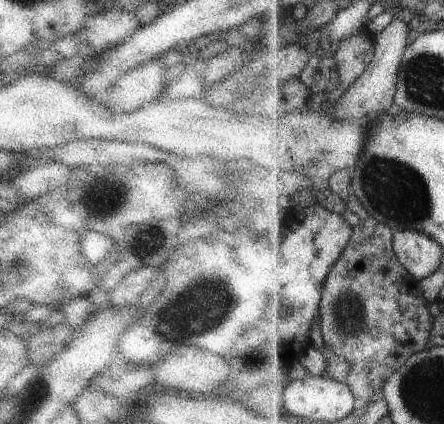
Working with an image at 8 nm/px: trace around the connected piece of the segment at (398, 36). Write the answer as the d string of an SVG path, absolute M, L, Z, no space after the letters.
M394 19L376 39L376 53L368 71L348 90L348 93L336 104L331 113L337 118L354 119L373 113L390 113L396 109L396 94L401 74L402 62L408 52L411 29L403 19Z

